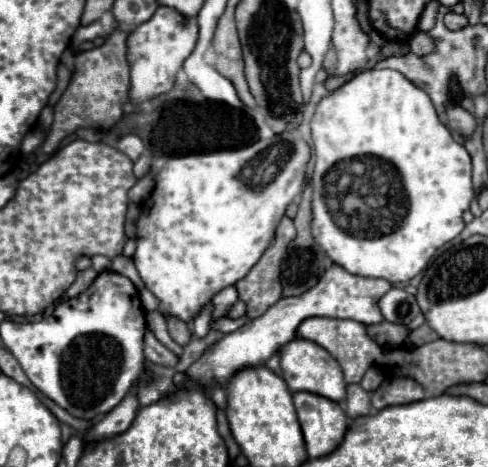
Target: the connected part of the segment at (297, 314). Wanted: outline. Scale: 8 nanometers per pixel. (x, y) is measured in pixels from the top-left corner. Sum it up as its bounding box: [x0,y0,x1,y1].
[187,264,391,386]

